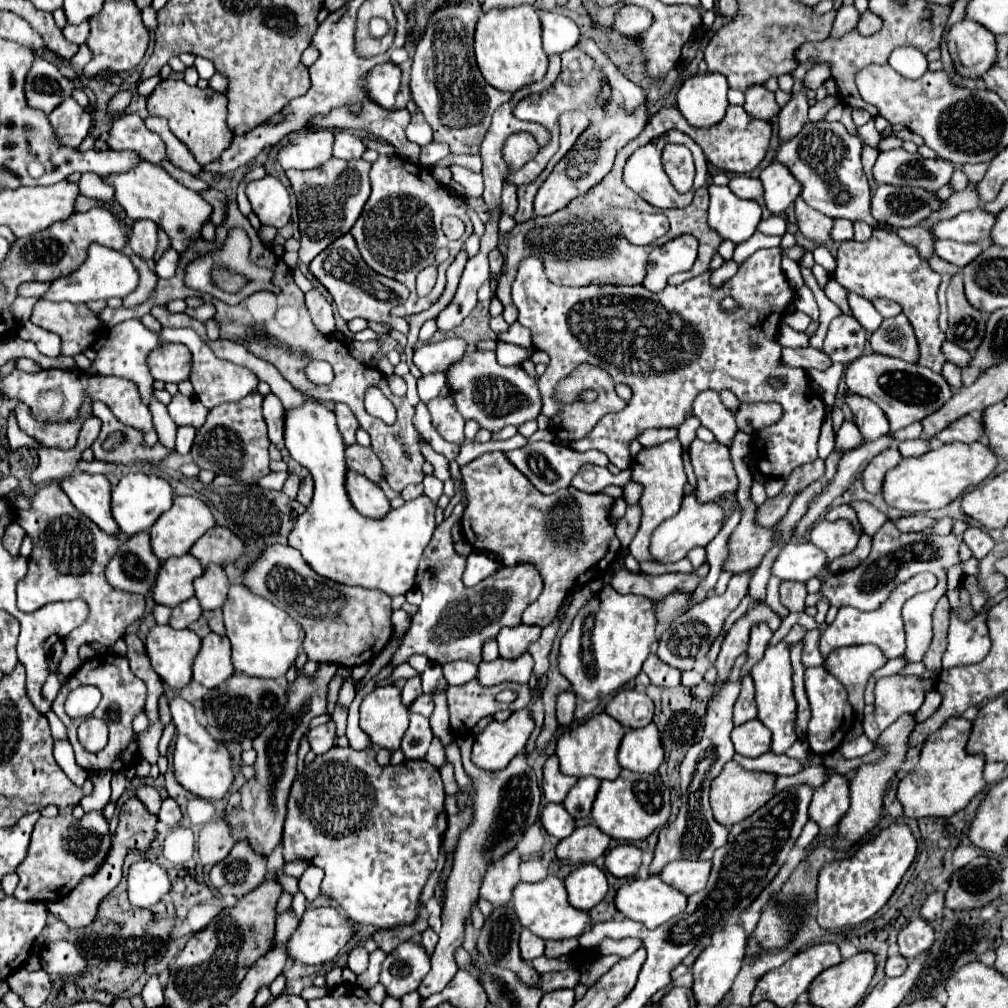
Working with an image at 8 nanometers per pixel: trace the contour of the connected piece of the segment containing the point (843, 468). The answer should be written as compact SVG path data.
M882 435L882 437L878 437L876 441L862 443L858 449L848 451L848 453L842 457L840 465L838 465L838 473L836 473L834 481L824 487L822 495L810 505L806 517L802 517L802 521L798 521L794 535L804 535L804 533L818 521L818 517L830 507L830 503L832 503L838 495L842 495L842 493L862 475L862 471L866 469L868 461L872 461L872 457L878 455L878 453L882 453L884 449L892 447L892 443L894 443L894 439L892 439L890 435Z

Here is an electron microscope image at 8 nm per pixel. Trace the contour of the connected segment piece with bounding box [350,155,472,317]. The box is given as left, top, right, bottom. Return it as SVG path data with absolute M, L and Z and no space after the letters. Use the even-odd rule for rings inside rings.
M398 155L390 157L378 157L378 161L370 169L370 183L372 183L372 195L366 201L358 221L350 229L354 235L358 249L362 253L362 259L380 275L392 277L400 283L404 283L410 289L410 297L404 304L398 305L391 311L392 315L406 317L412 313L420 313L428 309L444 291L446 285L446 269L454 261L454 257L464 249L464 243L468 235L472 233L472 223L466 215L466 201L458 199L450 189L444 189L428 169L416 167L414 163L402 159ZM446 215L456 215L464 221L466 233L460 237L458 243L448 241L442 233L442 219ZM440 247L448 247L450 257L442 263L438 263L438 281L434 285L434 291L428 297L416 295L416 275L432 265L436 261L436 251Z

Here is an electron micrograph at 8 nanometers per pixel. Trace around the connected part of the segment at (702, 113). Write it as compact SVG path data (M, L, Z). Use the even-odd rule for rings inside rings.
M698 73L678 91L678 109L694 127L716 125L728 107L728 81L722 73Z

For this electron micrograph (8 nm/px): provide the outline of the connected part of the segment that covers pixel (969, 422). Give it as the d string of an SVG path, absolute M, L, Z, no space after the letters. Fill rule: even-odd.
M966 415L954 423L950 423L944 431L940 431L936 435L936 439L940 443L954 443L954 441L962 441L962 443L974 443L982 437L982 421L974 419L972 415Z

